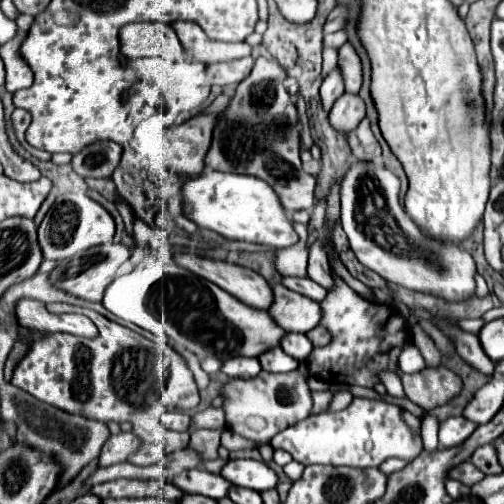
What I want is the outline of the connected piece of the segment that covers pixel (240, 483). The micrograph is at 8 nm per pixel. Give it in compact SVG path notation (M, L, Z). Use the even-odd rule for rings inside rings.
M255 459L227 461L221 475L237 487L247 487L247 489L253 489L253 491L259 491L259 493L275 489L277 483L279 483L277 473L267 463L255 461Z

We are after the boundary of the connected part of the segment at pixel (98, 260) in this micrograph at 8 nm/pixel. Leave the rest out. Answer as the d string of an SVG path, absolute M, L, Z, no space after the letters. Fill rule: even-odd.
M103 243L97 247L91 247L87 251L77 253L71 259L61 261L53 271L51 271L51 283L75 297L87 299L87 301L101 301L105 287L111 285L111 281L117 277L121 265L131 257L129 247L121 243Z

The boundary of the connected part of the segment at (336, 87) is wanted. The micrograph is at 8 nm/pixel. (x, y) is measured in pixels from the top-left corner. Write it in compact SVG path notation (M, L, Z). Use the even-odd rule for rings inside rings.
M335 67L335 71L331 71L331 75L327 75L325 81L323 81L323 85L321 85L321 103L323 103L325 111L331 109L333 101L339 95L343 95L343 91L345 91L345 83L343 83L339 67Z

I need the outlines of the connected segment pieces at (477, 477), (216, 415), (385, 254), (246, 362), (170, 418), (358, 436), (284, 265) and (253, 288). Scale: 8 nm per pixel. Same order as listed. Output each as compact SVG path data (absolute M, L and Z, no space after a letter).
M463 461L449 471L449 479L455 479L467 487L473 487L475 483L479 483L483 479L483 473L479 469L475 469L475 465L471 461Z
M209 407L197 415L193 415L193 423L197 429L201 427L211 427L211 429L221 429L221 425L225 425L225 411L219 407Z
M357 161L341 181L341 225L351 239L355 257L385 281L413 291L439 295L445 301L463 301L475 293L475 261L451 243L429 241L407 217L399 203L399 177L375 161Z
M235 357L235 359L227 359L221 371L235 379L251 379L261 373L261 363L259 359L251 359L251 357Z
M167 411L161 417L161 423L163 423L165 429L171 429L171 431L187 431L191 417L185 411Z
M355 397L343 411L309 415L307 419L287 427L271 439L273 449L283 449L303 465L347 465L347 467L379 467L389 457L413 461L423 451L421 435L411 431L397 405Z
M301 235L299 243L291 249L277 249L273 263L283 277L307 275L307 235Z
M185 253L175 255L175 261L181 267L193 271L195 275L215 283L217 287L221 287L223 291L227 291L229 295L233 295L235 299L239 299L249 307L267 311L273 303L271 285L259 273L247 267L239 267L225 261L203 259L197 255L185 255Z

